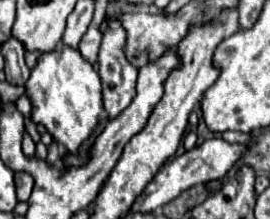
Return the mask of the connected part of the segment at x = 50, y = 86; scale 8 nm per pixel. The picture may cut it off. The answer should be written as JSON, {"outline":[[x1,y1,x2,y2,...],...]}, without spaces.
{"outline":[[67,45,37,57,37,65,31,69,31,77,25,83,25,95,31,99,31,121,45,125,71,153,77,153,81,141,91,135,97,125,97,115,103,111,99,75,93,65,81,57,79,49]]}

